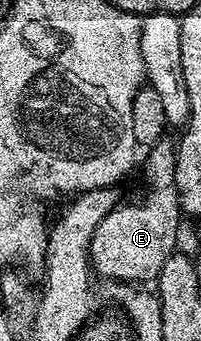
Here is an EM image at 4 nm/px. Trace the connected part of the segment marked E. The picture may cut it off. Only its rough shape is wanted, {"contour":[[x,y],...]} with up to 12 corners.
{"contour":[[175,143],[145,151],[139,202],[115,206],[90,241],[104,280],[155,281],[184,215]]}

